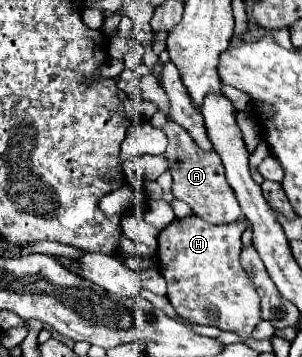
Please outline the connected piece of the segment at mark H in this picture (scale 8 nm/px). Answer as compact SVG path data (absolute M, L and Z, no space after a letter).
M195 215L175 219L159 233L157 249L161 275L165 271L167 297L175 313L193 325L211 325L221 331L233 331L243 341L251 337L251 331L261 321L259 295L239 265L241 235L245 229L247 219L243 215L235 223L219 227L213 227Z

